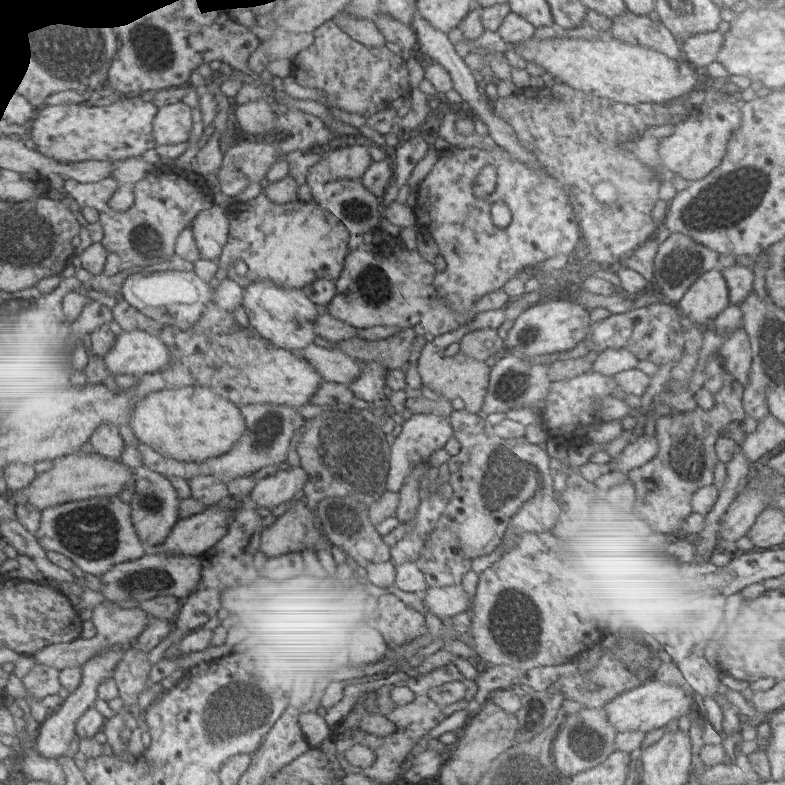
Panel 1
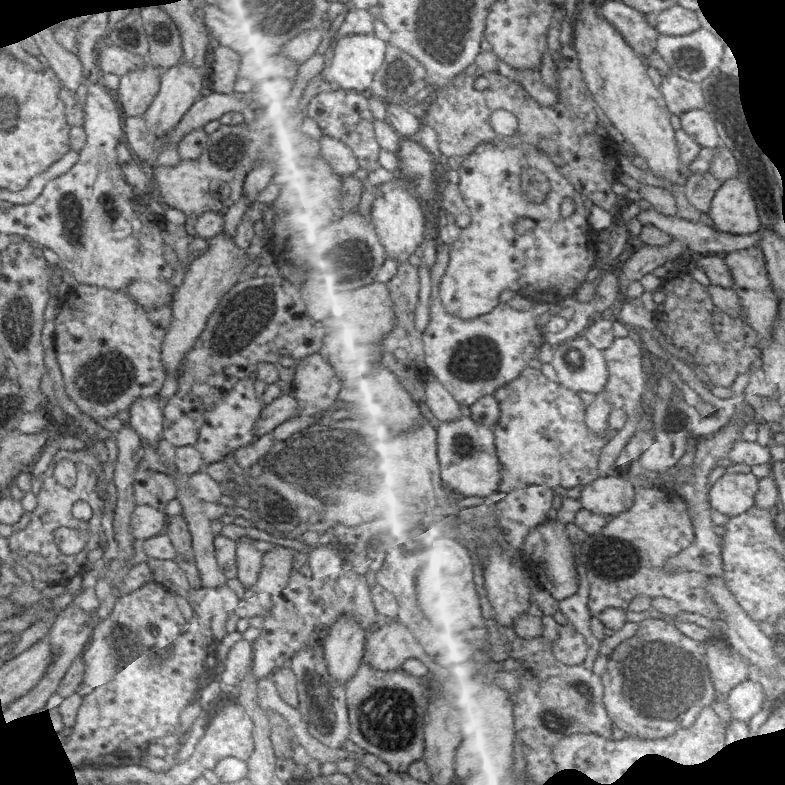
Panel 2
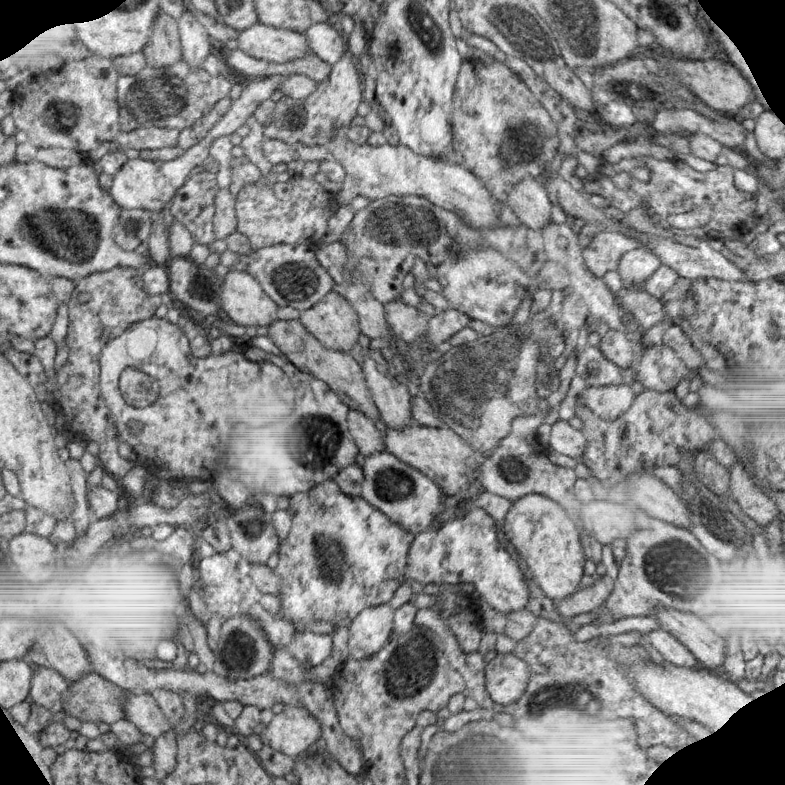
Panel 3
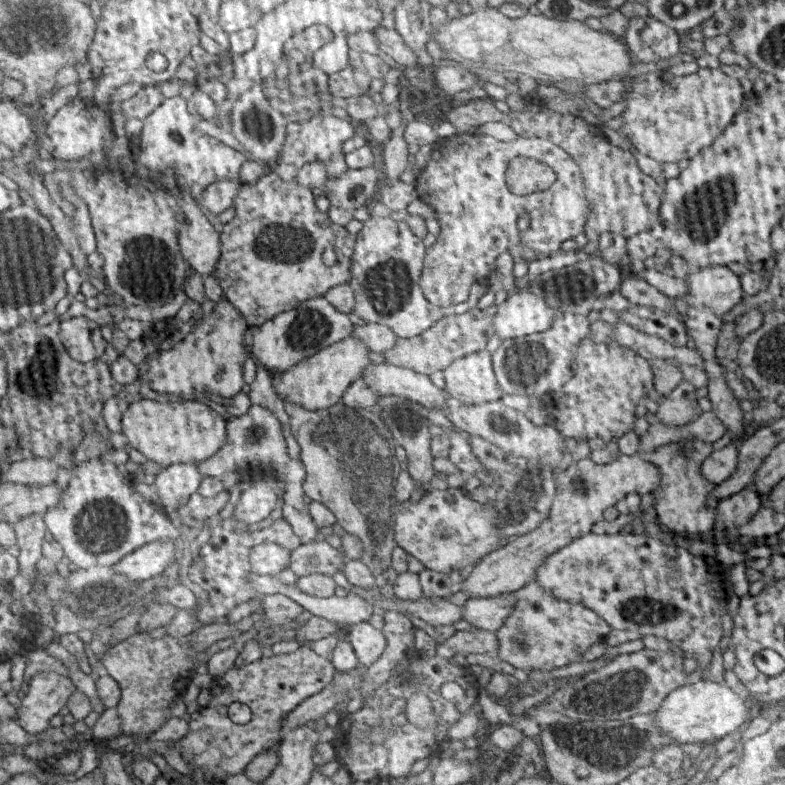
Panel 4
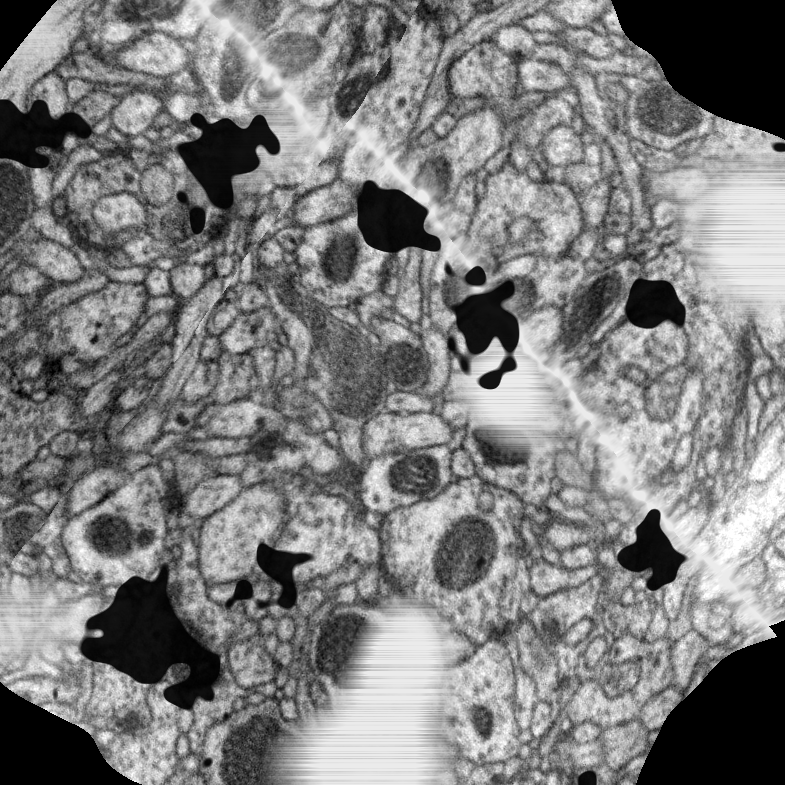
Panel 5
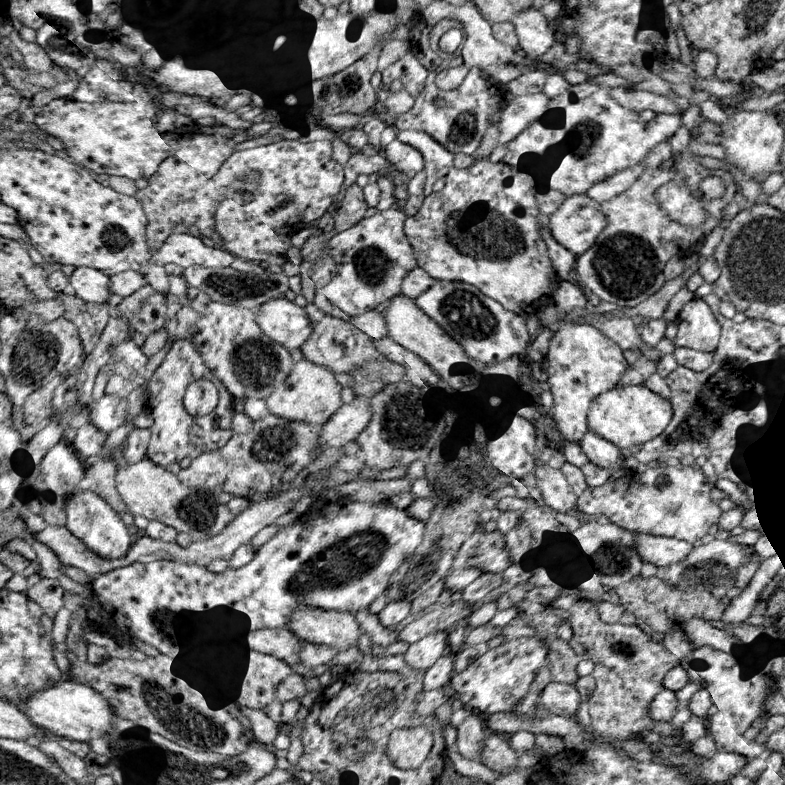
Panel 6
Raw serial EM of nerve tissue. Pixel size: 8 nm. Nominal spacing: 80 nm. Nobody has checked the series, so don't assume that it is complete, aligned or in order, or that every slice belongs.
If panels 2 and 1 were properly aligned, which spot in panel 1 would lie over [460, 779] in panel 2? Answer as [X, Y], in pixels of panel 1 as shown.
[4, 485]

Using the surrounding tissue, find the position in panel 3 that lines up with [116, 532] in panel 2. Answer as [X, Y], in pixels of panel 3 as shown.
[670, 242]

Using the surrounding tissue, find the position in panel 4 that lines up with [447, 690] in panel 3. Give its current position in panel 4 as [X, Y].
[105, 287]

